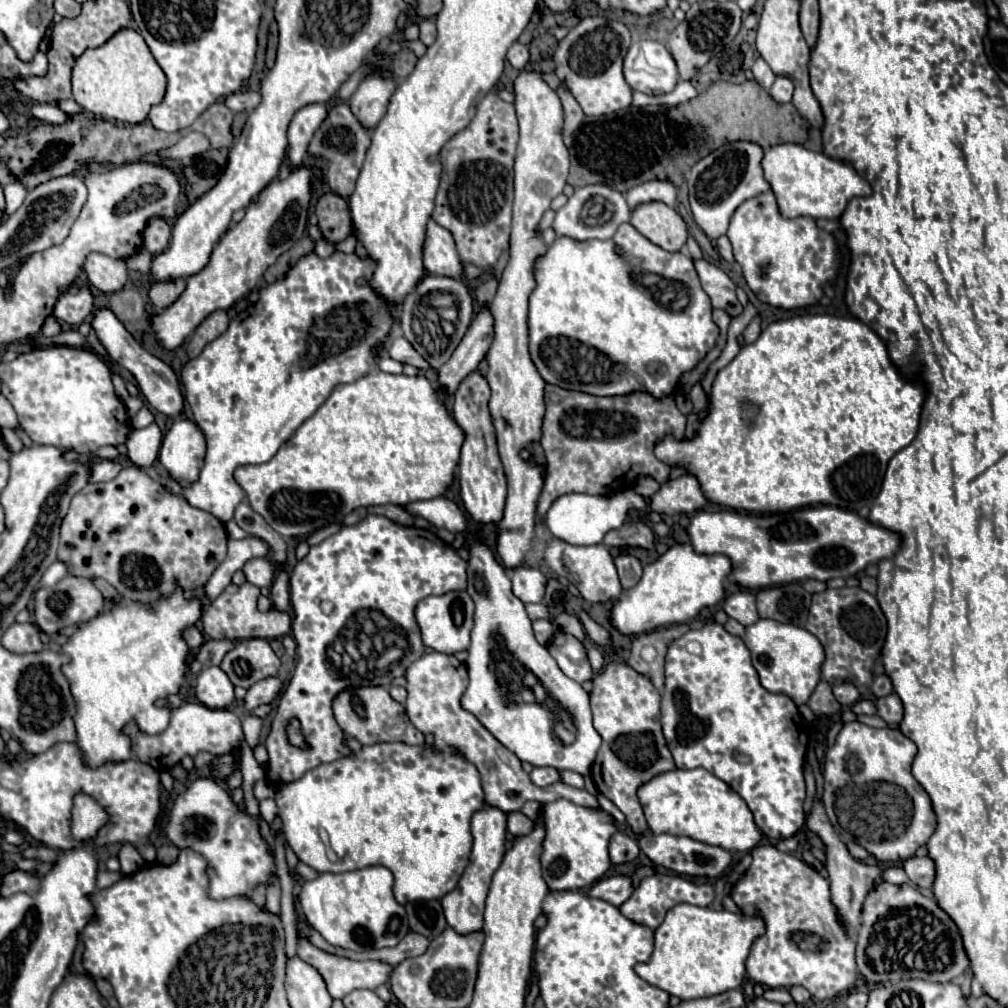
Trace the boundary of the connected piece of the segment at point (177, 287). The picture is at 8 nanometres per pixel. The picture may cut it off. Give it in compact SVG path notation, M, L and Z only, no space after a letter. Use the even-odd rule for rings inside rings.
M176 280L176 282L166 282L166 284L154 284L150 288L150 300L154 304L154 308L158 312L166 310L168 306L172 306L172 302L176 302L176 298L180 298L180 294L186 290L186 282L184 280Z

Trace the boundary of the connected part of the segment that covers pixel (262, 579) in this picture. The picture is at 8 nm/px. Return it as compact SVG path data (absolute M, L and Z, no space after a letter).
M252 558L244 564L244 574L248 582L256 584L258 588L270 588L276 578L276 566L268 558Z

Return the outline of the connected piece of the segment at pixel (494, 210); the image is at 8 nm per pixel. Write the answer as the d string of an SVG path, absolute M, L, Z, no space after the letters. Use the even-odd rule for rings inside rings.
M490 92L482 98L472 122L454 134L440 152L442 176L432 218L452 234L462 262L474 264L486 274L492 272L500 254L508 248L516 144L518 120L514 104Z

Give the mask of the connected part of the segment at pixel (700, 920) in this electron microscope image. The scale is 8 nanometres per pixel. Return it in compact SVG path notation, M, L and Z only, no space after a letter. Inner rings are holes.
M678 904L668 910L664 922L656 928L650 962L638 964L636 974L680 1000L712 998L742 986L746 978L746 958L752 942L756 942L760 934L764 934L764 918L758 914Z

